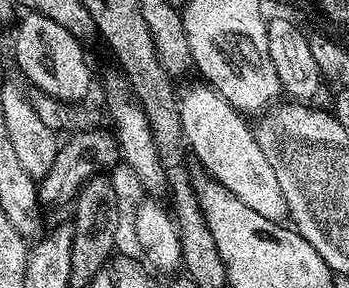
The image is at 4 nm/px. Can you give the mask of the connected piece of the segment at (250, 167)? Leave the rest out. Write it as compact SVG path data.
M207 84L192 86L179 95L180 119L184 142L192 148L193 154L201 162L203 169L230 188L242 204L246 204L253 212L266 216L266 220L283 223L288 218L286 196L282 196L282 187L278 184L278 176L274 176L274 168L270 168L270 160L266 160L266 152L258 148L253 127L247 126L245 115L235 110L218 91Z

